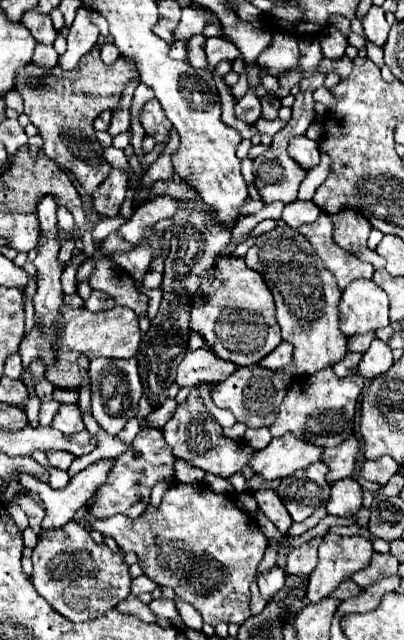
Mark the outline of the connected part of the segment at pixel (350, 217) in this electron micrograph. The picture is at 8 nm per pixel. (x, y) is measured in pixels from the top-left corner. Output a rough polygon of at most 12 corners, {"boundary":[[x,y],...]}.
{"boundary":[[359,210],[331,220],[333,238],[375,270],[385,258],[367,246],[371,224]]}

